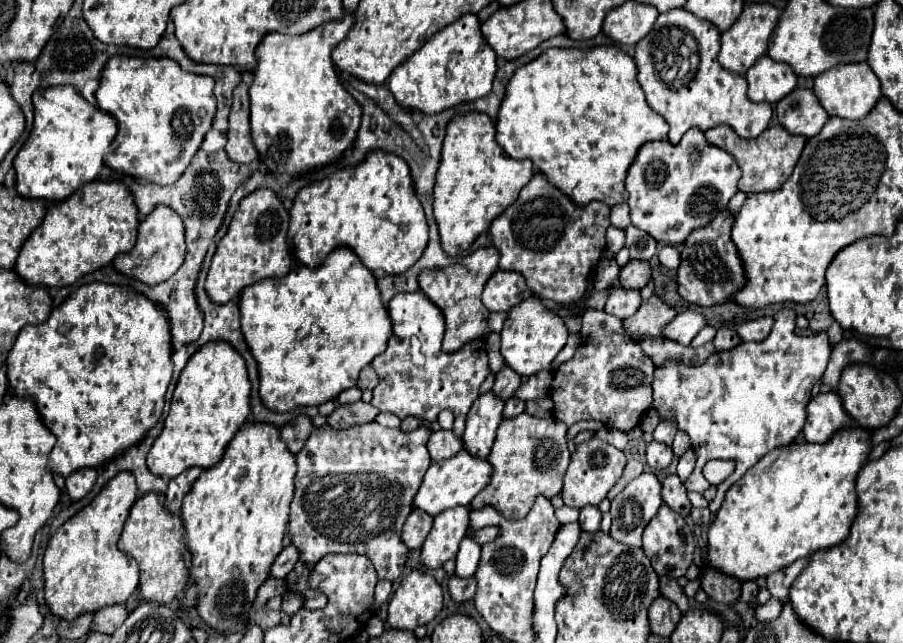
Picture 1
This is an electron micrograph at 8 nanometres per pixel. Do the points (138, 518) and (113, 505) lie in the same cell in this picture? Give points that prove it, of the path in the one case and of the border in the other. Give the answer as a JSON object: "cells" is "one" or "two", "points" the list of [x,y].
{"cells":"two","points":[[137,593],[139,580],[137,562],[131,556],[119,551],[118,542],[123,534],[125,523],[129,518],[131,507],[135,504],[138,496]]}

